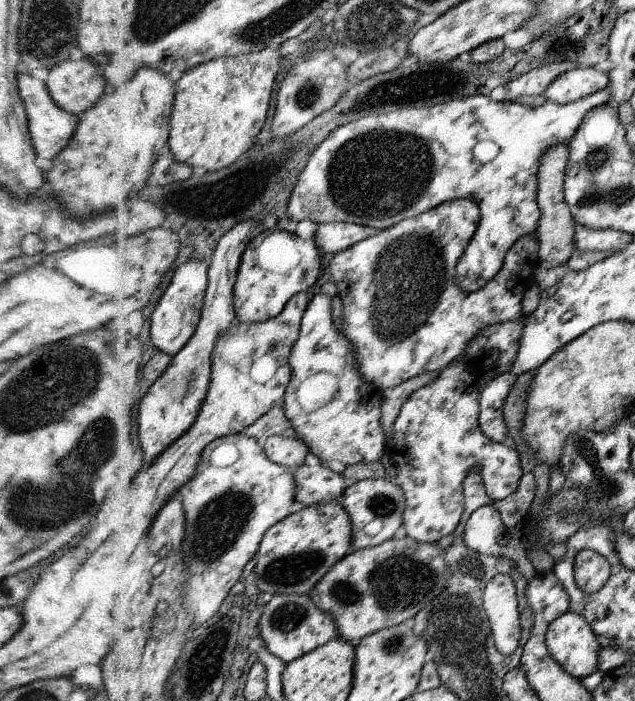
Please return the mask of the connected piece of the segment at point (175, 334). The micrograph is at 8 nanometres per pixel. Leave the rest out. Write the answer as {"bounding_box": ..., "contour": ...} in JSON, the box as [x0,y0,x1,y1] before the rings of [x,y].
{"bounding_box":[151,261,210,357],"contour":[[[192,261],[174,271],[172,284],[166,289],[152,315],[151,351],[160,351],[175,357],[195,337],[203,317],[210,282],[210,267],[202,261]]]}

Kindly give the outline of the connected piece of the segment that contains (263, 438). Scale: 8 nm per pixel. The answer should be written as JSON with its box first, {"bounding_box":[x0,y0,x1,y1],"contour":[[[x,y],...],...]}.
{"bounding_box":[245,406,298,444],"contour":[[[275,406],[268,414],[265,414],[255,425],[245,430],[252,438],[258,439],[263,444],[274,435],[286,435],[298,437],[291,418],[288,418],[285,407]]]}

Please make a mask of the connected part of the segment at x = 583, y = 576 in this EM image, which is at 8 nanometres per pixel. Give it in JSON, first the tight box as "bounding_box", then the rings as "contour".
{"bounding_box":[573,550,611,595],"contour":[[[583,550],[575,556],[573,575],[578,588],[591,595],[604,588],[611,575],[611,566],[604,556]]]}

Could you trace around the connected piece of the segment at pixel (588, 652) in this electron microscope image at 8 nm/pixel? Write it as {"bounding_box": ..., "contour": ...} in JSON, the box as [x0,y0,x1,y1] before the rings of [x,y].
{"bounding_box":[546,610,602,680],"contour":[[[568,610],[559,616],[554,622],[551,622],[551,626],[547,630],[546,641],[551,657],[575,679],[582,680],[598,670],[602,646],[598,641],[598,636],[594,633],[594,628],[582,615]]]}

